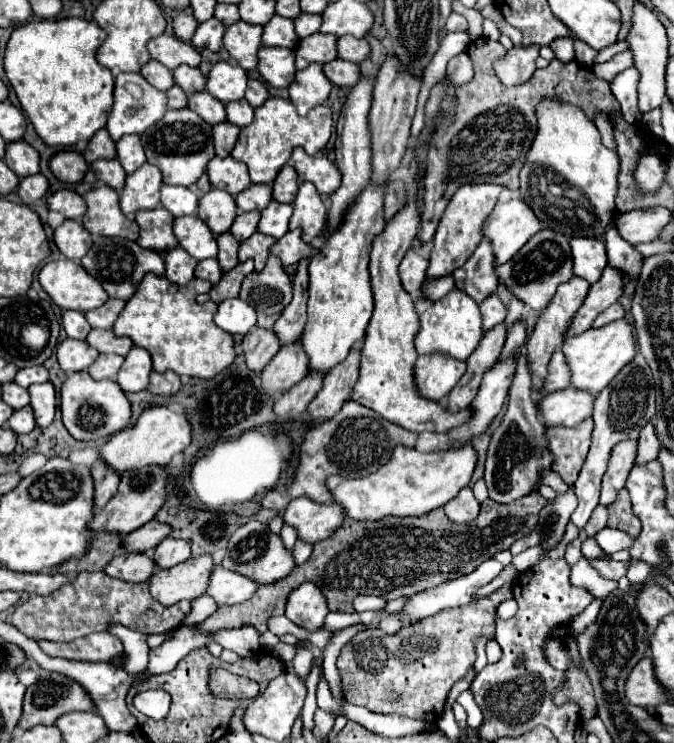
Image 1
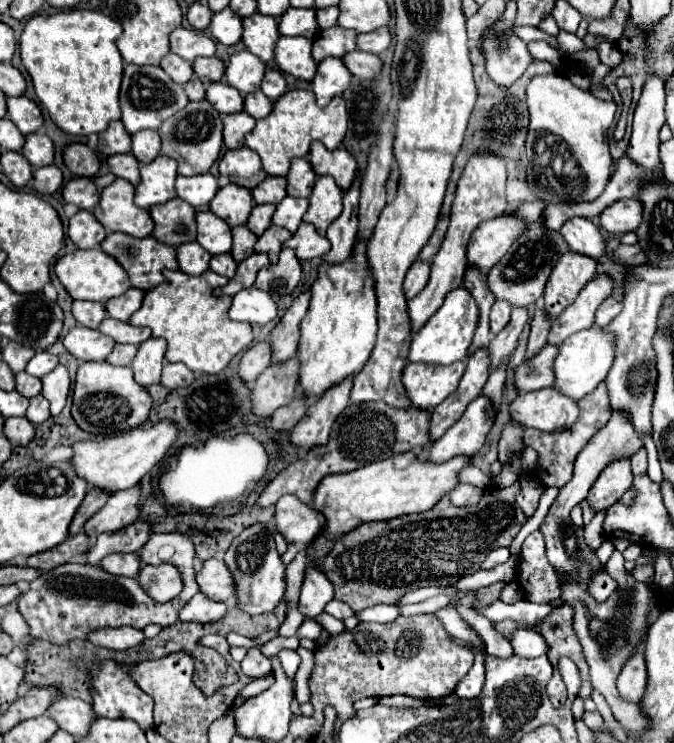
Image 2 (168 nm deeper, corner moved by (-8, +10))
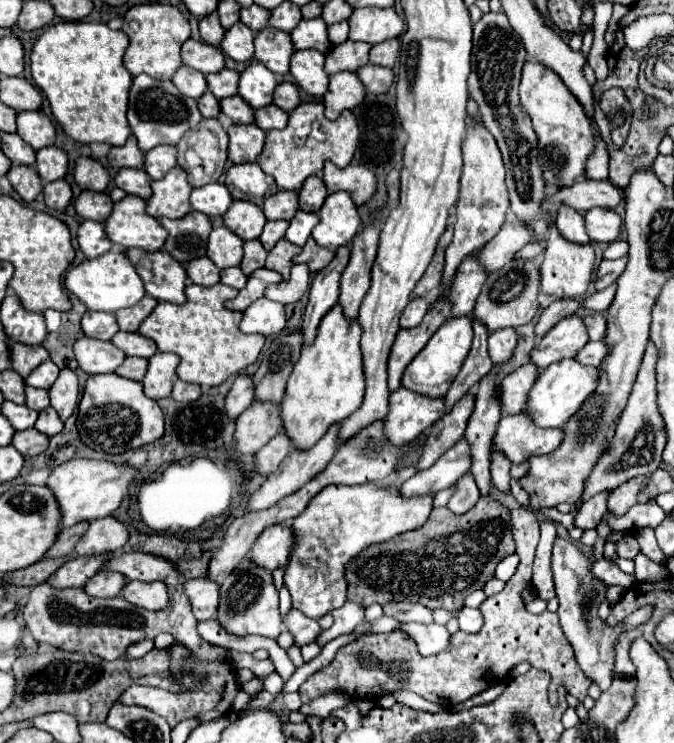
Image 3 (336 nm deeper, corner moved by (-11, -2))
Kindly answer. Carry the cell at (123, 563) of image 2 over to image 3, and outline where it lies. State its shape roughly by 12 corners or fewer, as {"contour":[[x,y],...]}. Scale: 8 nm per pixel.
{"contour":[[98,572],[84,584],[90,598],[114,598],[124,588],[118,572]]}

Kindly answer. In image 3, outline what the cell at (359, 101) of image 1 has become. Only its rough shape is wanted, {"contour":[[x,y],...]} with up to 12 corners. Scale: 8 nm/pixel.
{"contour":[[350,250],[316,274],[304,312],[302,344],[316,338],[326,312],[338,302],[338,280]]}

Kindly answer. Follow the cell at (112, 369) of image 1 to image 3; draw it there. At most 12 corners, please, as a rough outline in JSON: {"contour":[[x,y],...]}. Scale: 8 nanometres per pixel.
{"contour":[[128,356],[116,370],[122,378],[142,382],[148,360]]}

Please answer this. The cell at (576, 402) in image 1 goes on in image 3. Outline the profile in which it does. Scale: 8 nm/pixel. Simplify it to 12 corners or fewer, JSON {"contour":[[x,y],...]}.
{"contour":[[504,416],[494,448],[510,464],[550,454],[562,430]]}

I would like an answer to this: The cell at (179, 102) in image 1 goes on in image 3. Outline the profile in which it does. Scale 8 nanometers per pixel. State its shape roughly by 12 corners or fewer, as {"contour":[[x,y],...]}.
{"contour":[[212,92],[198,100],[204,118],[218,118],[220,102]]}

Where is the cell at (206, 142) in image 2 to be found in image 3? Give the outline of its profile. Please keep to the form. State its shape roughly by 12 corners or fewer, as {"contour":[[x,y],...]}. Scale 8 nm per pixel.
{"contour":[[202,120],[176,144],[178,166],[194,188],[216,182],[228,134]]}

